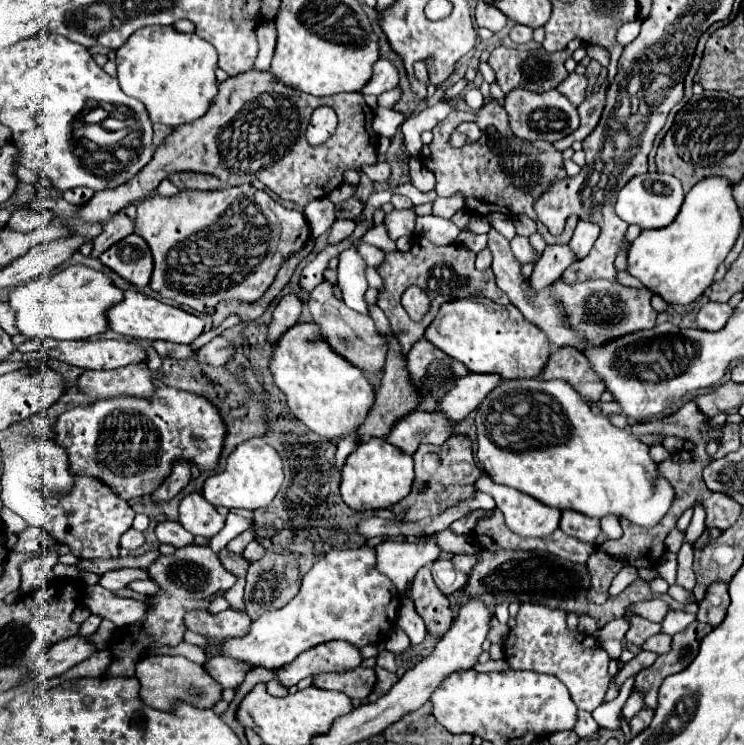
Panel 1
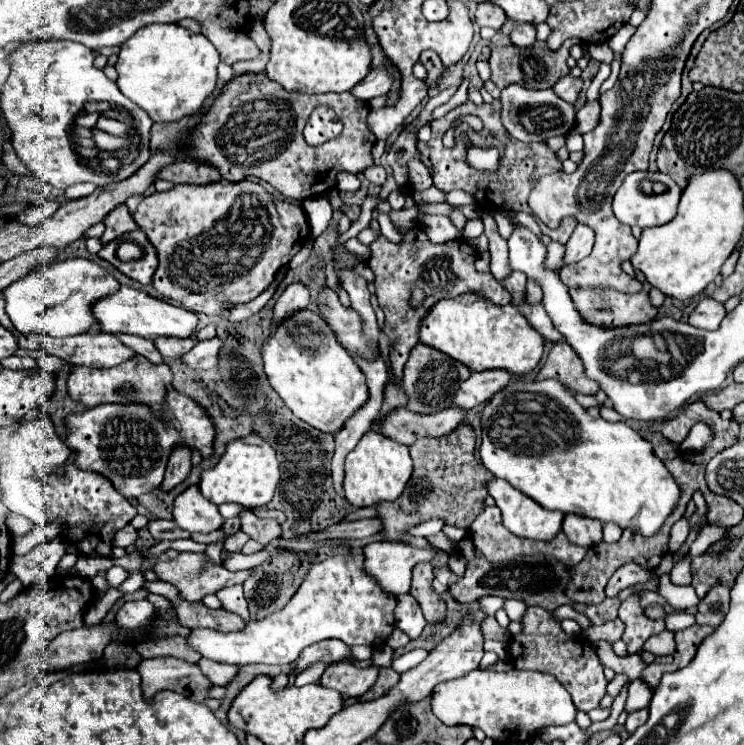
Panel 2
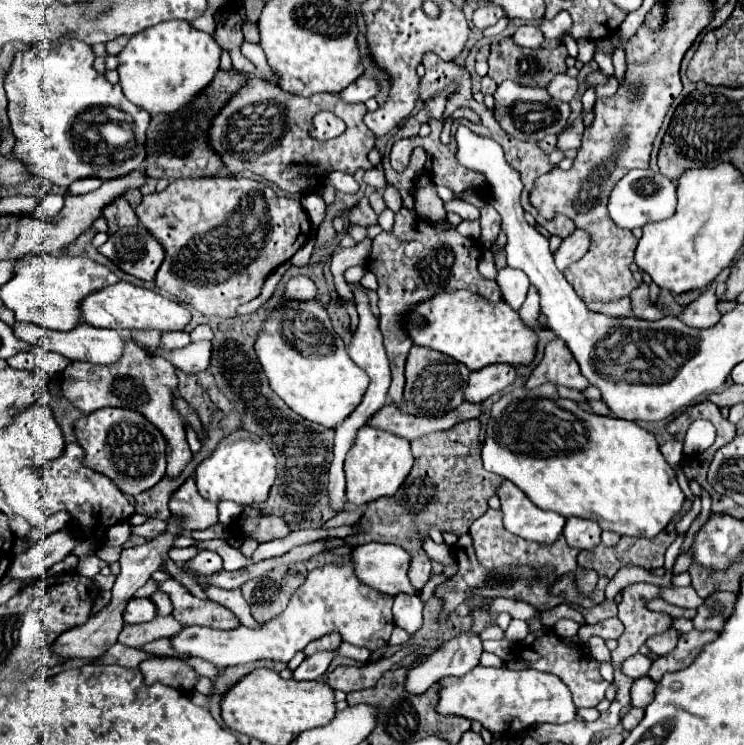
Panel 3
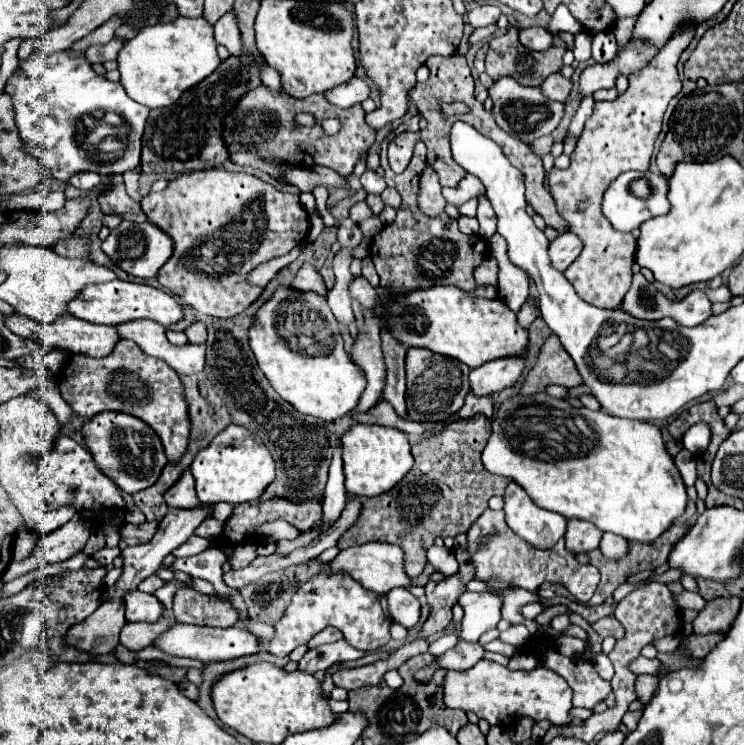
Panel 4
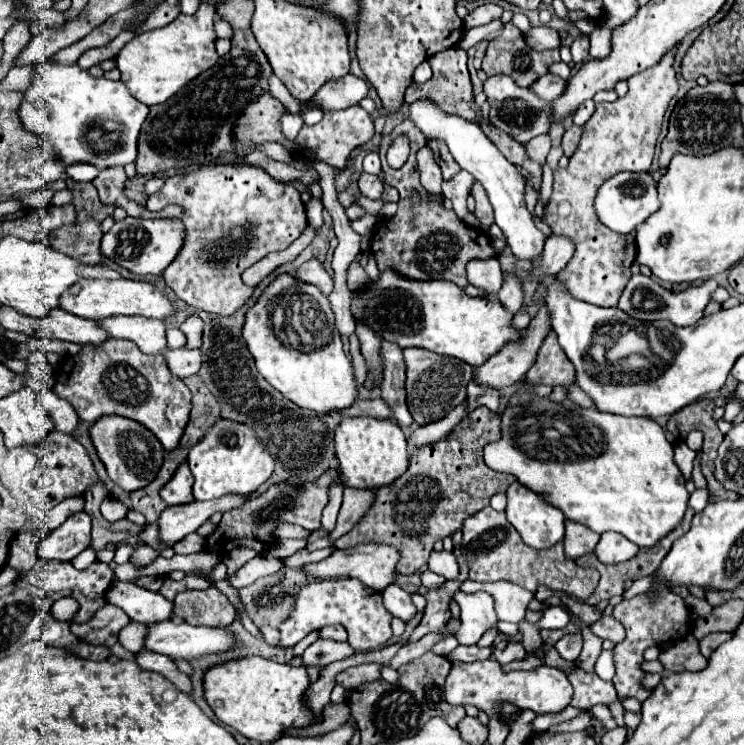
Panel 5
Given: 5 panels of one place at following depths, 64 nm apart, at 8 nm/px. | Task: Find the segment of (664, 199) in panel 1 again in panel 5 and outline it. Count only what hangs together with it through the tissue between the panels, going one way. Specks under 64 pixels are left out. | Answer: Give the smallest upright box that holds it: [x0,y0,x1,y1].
[594,172,660,234]

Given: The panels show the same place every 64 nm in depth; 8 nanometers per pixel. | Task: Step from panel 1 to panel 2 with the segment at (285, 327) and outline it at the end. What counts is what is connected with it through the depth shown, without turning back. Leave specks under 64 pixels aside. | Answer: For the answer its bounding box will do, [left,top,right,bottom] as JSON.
[274,284,310,326]

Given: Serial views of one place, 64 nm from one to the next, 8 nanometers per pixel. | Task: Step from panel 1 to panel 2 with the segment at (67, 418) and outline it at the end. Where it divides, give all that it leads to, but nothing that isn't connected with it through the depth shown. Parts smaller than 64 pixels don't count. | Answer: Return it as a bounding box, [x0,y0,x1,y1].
[64,388,216,498]

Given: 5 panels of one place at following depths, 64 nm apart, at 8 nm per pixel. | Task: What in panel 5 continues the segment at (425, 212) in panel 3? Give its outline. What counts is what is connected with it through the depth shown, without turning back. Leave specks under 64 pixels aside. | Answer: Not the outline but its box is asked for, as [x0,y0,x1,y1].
[418,146,444,202]

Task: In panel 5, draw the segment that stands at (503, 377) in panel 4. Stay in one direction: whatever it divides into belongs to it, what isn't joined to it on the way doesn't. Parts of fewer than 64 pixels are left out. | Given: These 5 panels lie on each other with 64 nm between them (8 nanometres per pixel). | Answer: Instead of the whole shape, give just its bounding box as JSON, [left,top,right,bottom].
[474,306,550,388]

